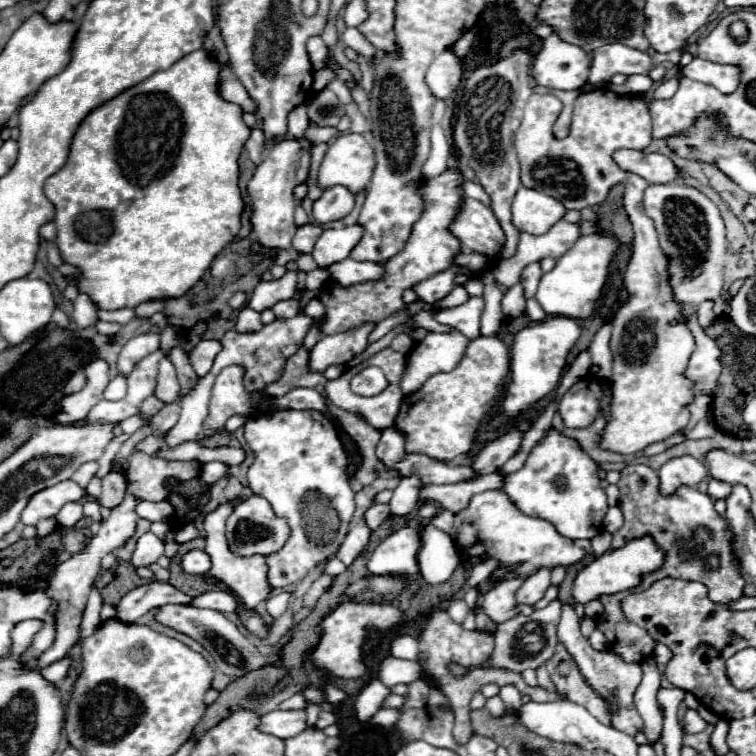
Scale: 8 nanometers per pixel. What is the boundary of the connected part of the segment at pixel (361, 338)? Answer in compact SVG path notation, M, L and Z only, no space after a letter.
M366 323L362 327L320 339L316 347L310 351L310 369L324 371L330 365L344 365L346 361L350 361L366 349L368 337L374 329L374 323Z

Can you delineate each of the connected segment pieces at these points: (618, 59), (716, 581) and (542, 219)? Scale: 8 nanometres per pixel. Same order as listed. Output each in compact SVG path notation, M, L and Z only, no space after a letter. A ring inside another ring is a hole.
M620 43L604 45L594 51L594 67L590 67L588 81L594 85L606 85L616 73L628 73L628 75L630 73L648 73L648 61L644 61L644 57L646 57L646 53L626 47L626 45L620 45Z
M626 465L618 481L620 503L624 513L624 525L614 533L612 547L624 547L624 543L638 539L640 535L652 535L656 545L664 551L664 565L650 577L680 577L686 581L698 581L708 587L708 597L714 603L730 603L742 597L744 579L732 557L728 523L714 511L712 499L694 487L678 487L672 495L660 495L660 479L648 465Z
M520 187L512 203L514 227L530 235L546 233L556 221L564 217L564 213L566 209L560 201L528 187Z

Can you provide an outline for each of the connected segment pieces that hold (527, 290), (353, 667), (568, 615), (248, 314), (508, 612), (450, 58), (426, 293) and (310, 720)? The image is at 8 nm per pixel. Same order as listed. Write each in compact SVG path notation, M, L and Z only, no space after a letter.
M530 263L524 267L522 271L522 277L520 277L520 283L524 287L524 297L534 297L536 289L538 289L538 283L540 283L540 277L542 277L542 269L538 263Z
M342 603L338 609L324 619L322 637L316 649L312 651L312 661L320 671L330 673L338 679L356 679L366 673L366 665L362 659L362 645L368 639L372 629L388 631L402 621L402 613L392 605L376 605L376 603Z
M562 605L562 619L560 619L560 625L558 625L558 639L564 643L566 651L572 655L572 659L580 667L580 673L582 673L584 681L592 687L592 691L596 691L596 695L600 699L610 703L610 723L612 723L612 727L636 737L636 733L642 731L642 727L644 727L644 723L642 723L642 719L640 719L640 715L634 707L634 701L632 701L632 697L636 693L636 687L640 685L640 679L642 679L640 665L620 659L620 655L616 655L614 651L596 651L596 649L592 649L588 639L580 633L578 615L570 605Z
M242 307L242 309L240 309L240 315L238 315L238 319L236 319L234 329L236 329L236 331L242 331L242 333L260 331L260 329L262 329L260 313L256 313L256 311L250 309L250 307Z
M510 579L484 595L482 609L494 623L504 623L514 615L518 615L516 591L520 589L520 585L522 585L522 579Z
M440 53L426 71L426 83L436 99L450 99L462 79L462 61L452 53Z
M448 269L442 273L436 273L434 277L428 277L420 283L416 283L412 289L418 297L422 297L422 301L426 303L434 303L446 295L450 295L454 289L458 287L456 283L456 271Z
M325 702L323 704L311 704L306 707L307 714L307 724L308 726L315 726L316 720L318 718L319 712L327 707L333 707L333 705L329 702Z

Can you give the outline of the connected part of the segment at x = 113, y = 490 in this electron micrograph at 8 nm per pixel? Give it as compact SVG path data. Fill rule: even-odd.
M108 473L102 477L102 497L100 503L108 509L118 507L126 495L126 481L122 473Z

